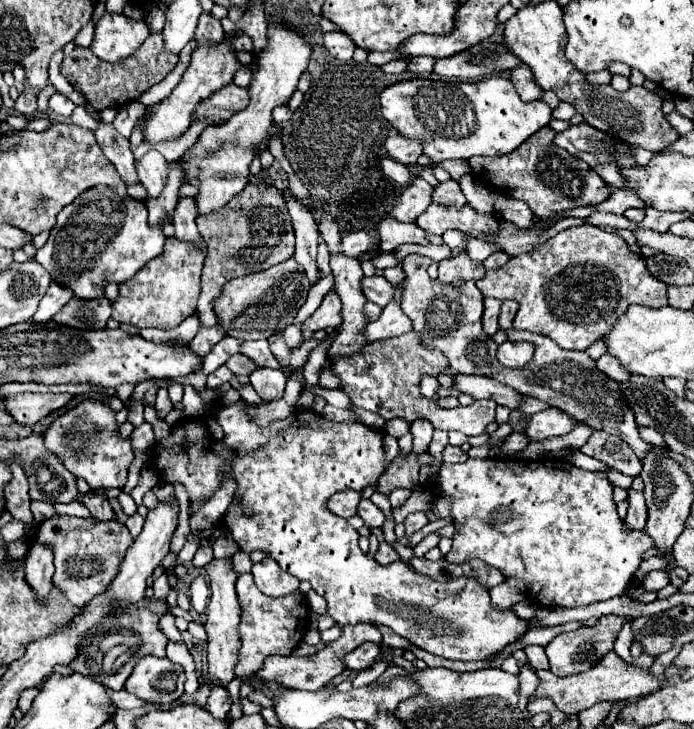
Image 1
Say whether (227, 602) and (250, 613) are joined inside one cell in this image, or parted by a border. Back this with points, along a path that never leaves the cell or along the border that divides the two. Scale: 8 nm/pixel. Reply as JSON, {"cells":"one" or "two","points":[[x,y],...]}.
{"cells":"two","points":[[236,677],[234,665],[236,665],[237,654],[240,648],[237,626],[239,625],[241,615],[236,593],[238,576]]}

